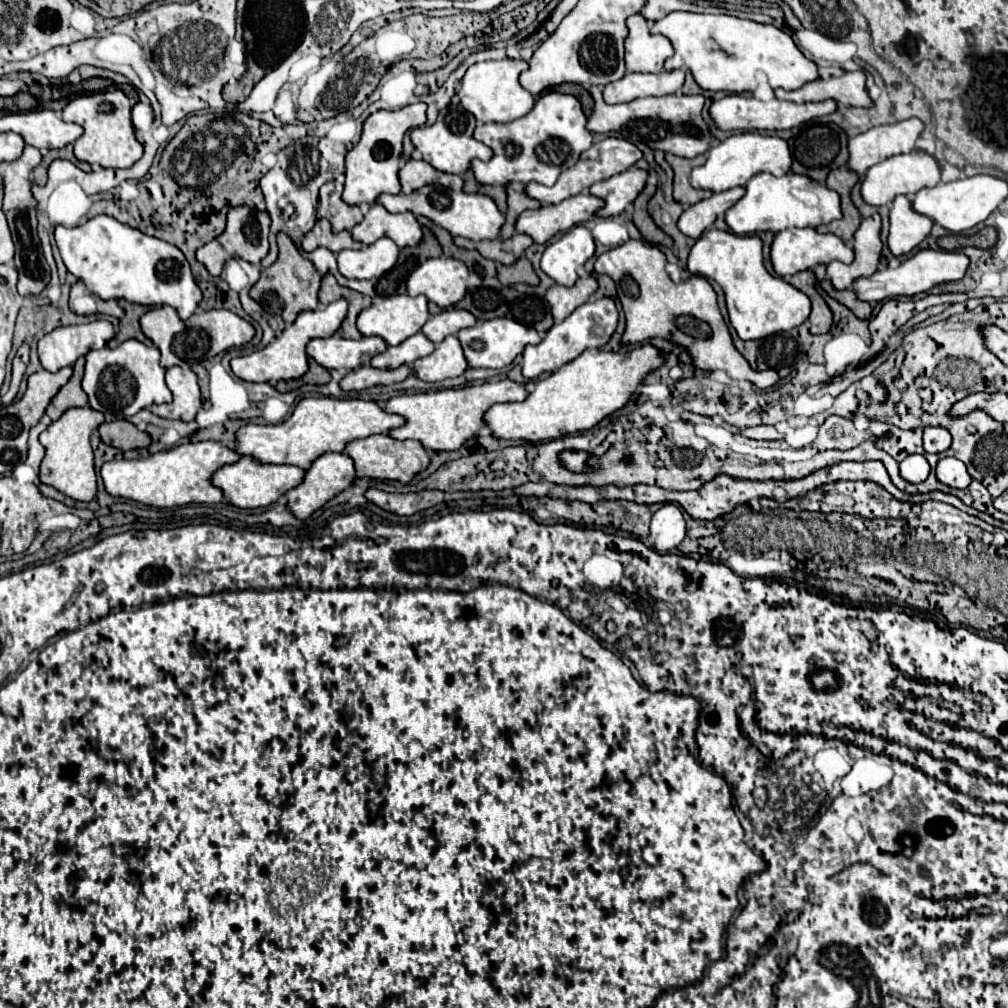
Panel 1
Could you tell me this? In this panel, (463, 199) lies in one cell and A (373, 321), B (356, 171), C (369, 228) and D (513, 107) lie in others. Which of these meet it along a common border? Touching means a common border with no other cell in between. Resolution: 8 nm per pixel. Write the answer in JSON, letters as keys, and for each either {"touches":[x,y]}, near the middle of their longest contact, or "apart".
{"A":"apart","B":{"touches":[388,193]},"C":{"touches":[396,212]},"D":"apart"}

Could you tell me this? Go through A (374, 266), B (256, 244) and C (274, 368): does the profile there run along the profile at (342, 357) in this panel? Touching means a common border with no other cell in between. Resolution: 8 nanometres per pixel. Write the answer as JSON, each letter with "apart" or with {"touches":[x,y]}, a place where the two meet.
{"A":"apart","B":"apart","C":{"touches":[313,338]}}

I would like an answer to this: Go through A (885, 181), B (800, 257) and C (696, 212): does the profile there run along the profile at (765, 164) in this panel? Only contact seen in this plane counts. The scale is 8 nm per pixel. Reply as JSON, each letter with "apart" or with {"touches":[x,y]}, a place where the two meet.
{"A":"apart","B":"apart","C":{"touches":[728,189]}}

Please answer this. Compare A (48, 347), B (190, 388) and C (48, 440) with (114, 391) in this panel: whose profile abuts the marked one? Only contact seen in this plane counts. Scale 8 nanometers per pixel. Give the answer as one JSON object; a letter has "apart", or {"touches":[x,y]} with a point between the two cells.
{"A":{"touches":[94,349]},"B":{"touches":[170,392]},"C":{"touches":[96,410]}}

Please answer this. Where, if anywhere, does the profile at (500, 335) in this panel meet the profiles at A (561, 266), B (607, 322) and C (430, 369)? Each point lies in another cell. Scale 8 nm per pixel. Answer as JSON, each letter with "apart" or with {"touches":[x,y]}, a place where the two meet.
{"A":"apart","B":{"touches":[532,345]},"C":{"touches":[462,350]}}

